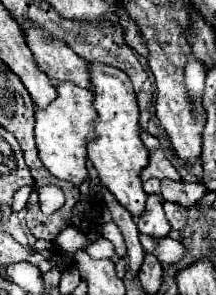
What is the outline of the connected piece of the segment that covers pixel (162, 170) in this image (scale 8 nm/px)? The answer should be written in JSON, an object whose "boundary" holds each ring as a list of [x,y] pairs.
{"boundary":[[[141,130],[141,140],[143,144],[149,148],[149,154],[151,154],[151,160],[149,160],[149,166],[141,172],[141,178],[143,180],[149,180],[149,178],[169,178],[169,180],[181,180],[179,172],[173,168],[173,164],[165,158],[163,150],[161,150],[161,144],[155,136],[147,134],[145,130]]]}

